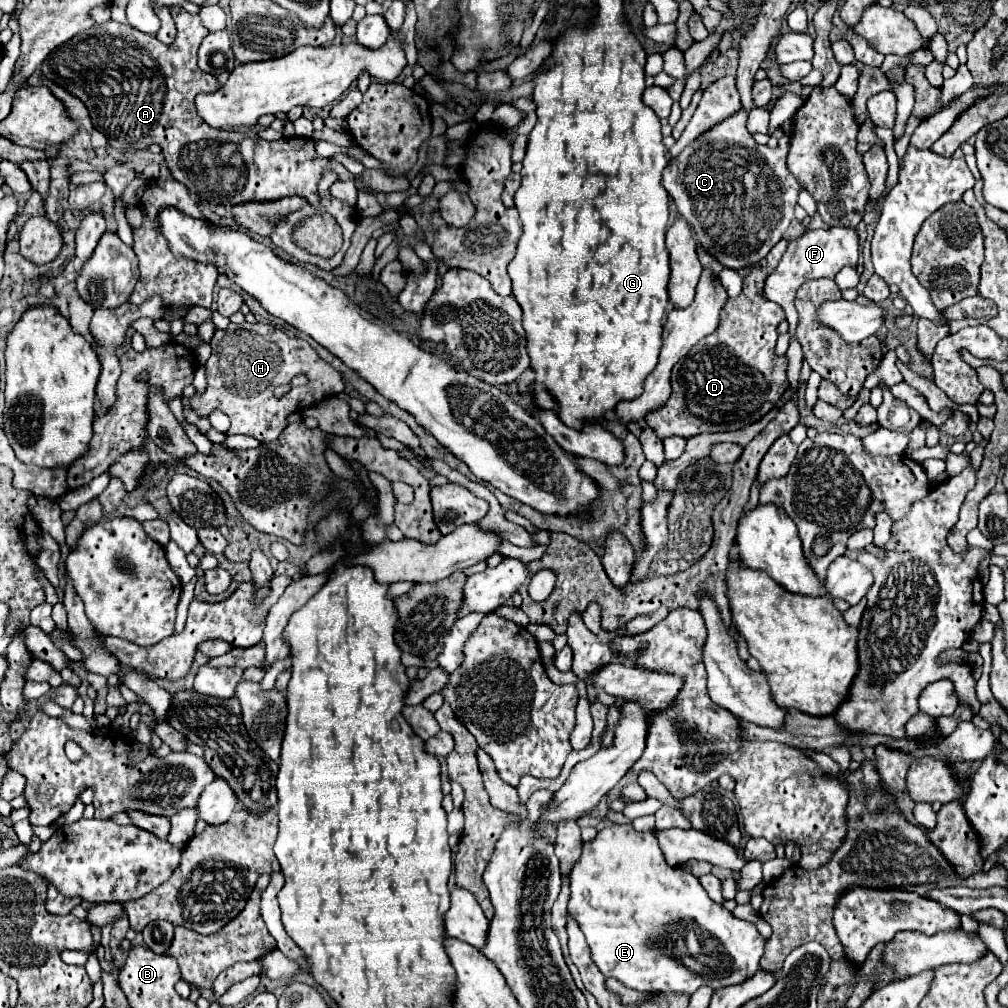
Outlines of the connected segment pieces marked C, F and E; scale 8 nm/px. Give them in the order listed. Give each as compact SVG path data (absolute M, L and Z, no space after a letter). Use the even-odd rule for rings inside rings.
M740 110L698 136L662 174L666 192L676 202L684 220L694 228L700 244L732 270L756 266L766 258L794 220L794 206L802 190L802 184L786 166L790 138L782 136L776 148L758 146L746 130L746 114Z
M828 228L828 230L806 230L802 236L792 240L776 266L776 270L766 278L764 292L766 298L780 304L786 320L789 324L790 344L786 352L788 358L787 378L790 386L796 386L800 377L803 352L800 343L796 340L794 332L798 325L798 313L794 306L796 290L812 278L834 278L844 266L856 266L858 264L858 236L856 230L844 230L844 228Z
M624 824L624 826L608 826L608 828L602 828L598 832L598 836L584 844L582 846L582 856L580 860L574 864L572 872L570 872L570 900L568 900L568 914L574 916L574 920L578 922L580 930L584 932L586 936L586 942L592 950L592 960L596 962L596 966L600 968L600 972L604 976L612 976L616 980L620 980L622 984L626 984L628 988L636 990L636 992L686 992L686 994L694 994L700 986L712 986L714 990L718 988L724 988L724 986L732 986L732 984L742 984L744 980L748 980L750 976L754 976L758 970L762 970L760 966L760 958L764 954L764 938L758 934L756 926L752 922L746 922L746 920L738 920L736 916L732 916L732 912L724 910L720 904L714 904L708 896L706 896L706 890L702 890L702 884L698 882L696 876L692 876L690 872L684 872L680 868L672 868L666 864L664 860L664 854L658 846L658 840L654 836L654 832L636 832L630 824ZM692 924L694 926L694 932L696 932L696 938L700 942L700 952L698 954L690 954L688 948L686 948L686 926Z

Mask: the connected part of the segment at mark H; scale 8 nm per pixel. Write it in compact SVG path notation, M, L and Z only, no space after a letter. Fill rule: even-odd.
M230 324L226 330L216 330L212 340L212 356L206 362L208 386L204 396L182 398L182 404L192 408L198 406L198 416L210 416L210 412L224 412L232 426L228 434L254 436L262 444L278 440L280 432L288 426L286 416L312 408L316 402L344 392L342 374L326 364L318 352L302 338L290 338L282 330L270 324ZM304 374L308 384L288 392L288 396L276 400L274 388L288 384L294 376Z

